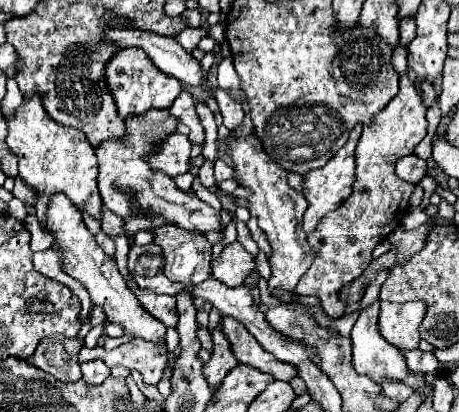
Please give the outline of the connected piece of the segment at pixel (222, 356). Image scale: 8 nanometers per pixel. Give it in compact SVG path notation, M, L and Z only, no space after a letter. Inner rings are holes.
M218 322L218 326L212 330L212 340L214 340L214 354L212 354L212 358L204 364L204 376L206 376L208 384L216 390L216 388L220 386L220 382L224 380L224 376L226 376L238 362L236 362L236 356L232 354L232 346L228 346L228 338L224 338L224 332L220 330L220 322Z

